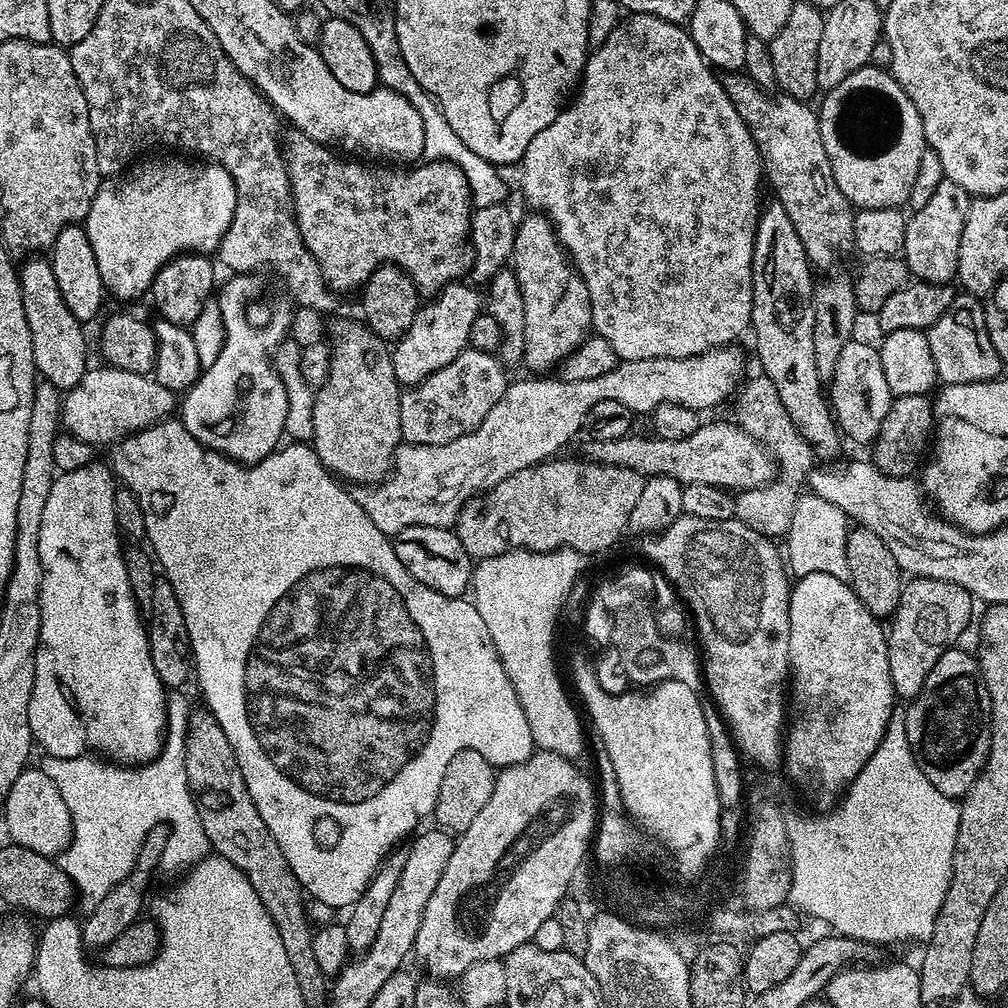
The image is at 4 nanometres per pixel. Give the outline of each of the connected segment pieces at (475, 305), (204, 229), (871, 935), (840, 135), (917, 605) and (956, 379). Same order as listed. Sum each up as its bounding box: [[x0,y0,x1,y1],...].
[[391,283,482,386],[82,154,234,300],[787,711,959,946],[818,66,926,209],[887,576,974,702],[927,294,1002,385]]

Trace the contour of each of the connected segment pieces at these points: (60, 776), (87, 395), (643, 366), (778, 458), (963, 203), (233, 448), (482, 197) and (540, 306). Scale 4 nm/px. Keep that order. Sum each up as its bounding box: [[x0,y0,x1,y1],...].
[[42,690,210,913],[60,367,178,446],[355,346,744,538],[735,374,814,538],[902,178,973,284],[182,274,294,465],[366,25,509,208],[510,214,593,374]]

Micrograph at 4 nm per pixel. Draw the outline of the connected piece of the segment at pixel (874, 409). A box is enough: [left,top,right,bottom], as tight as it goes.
[826,338,894,445]

